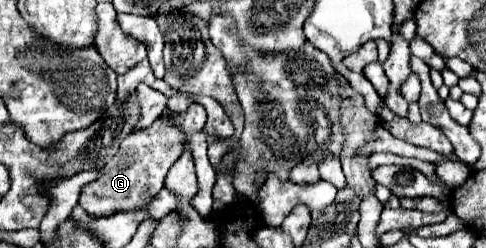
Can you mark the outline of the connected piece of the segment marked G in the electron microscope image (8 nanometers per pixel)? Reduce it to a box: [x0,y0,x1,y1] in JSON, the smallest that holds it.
[78,118,183,216]

